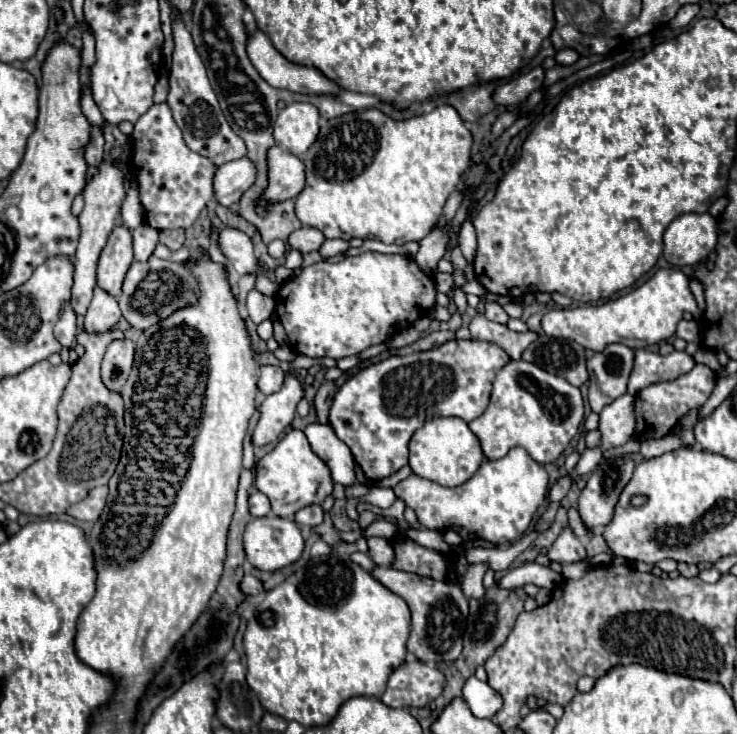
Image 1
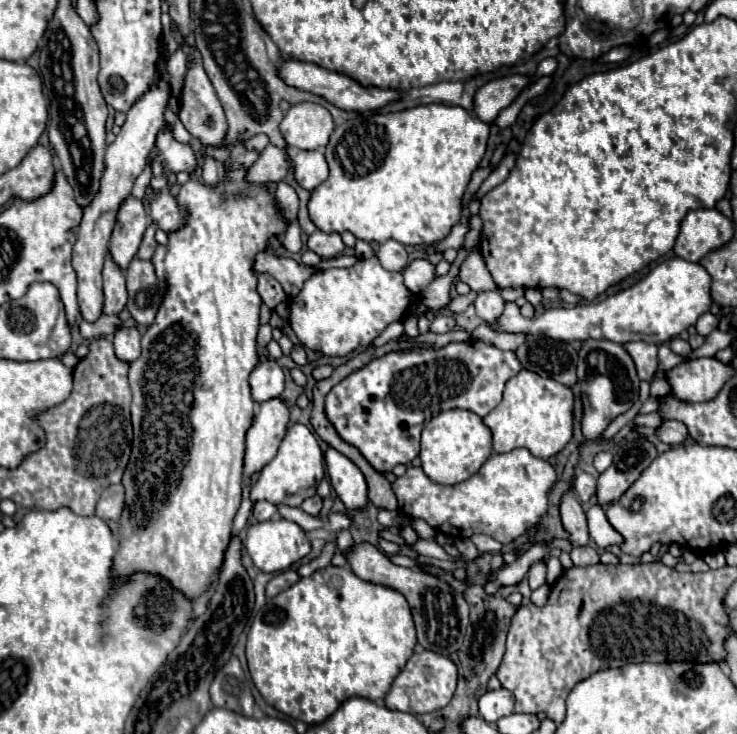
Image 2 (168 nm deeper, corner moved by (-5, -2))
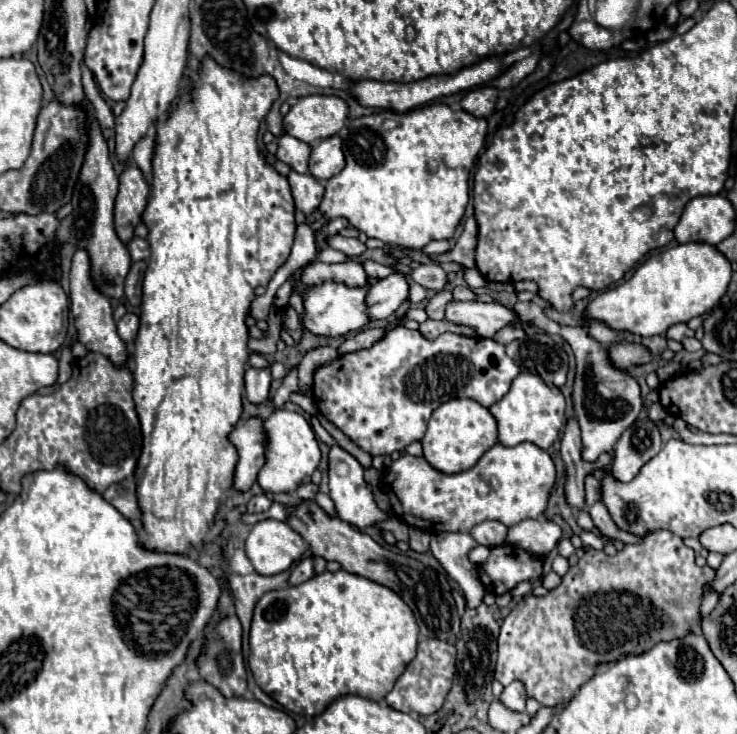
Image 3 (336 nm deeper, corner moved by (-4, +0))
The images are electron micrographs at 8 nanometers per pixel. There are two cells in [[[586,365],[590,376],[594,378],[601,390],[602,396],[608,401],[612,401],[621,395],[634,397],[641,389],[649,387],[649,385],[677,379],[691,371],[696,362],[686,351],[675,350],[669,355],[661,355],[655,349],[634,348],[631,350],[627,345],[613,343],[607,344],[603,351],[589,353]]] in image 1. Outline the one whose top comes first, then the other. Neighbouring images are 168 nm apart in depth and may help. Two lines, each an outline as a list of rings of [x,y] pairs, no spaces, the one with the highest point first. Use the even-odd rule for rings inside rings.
[[[621,343],[607,344],[603,351],[589,353],[590,376],[608,401],[628,395],[628,381],[634,367],[634,350]]]
[[[634,348],[634,367],[628,381],[628,395],[634,397],[644,387],[672,381],[691,371],[696,365],[686,351],[661,355],[655,349]]]

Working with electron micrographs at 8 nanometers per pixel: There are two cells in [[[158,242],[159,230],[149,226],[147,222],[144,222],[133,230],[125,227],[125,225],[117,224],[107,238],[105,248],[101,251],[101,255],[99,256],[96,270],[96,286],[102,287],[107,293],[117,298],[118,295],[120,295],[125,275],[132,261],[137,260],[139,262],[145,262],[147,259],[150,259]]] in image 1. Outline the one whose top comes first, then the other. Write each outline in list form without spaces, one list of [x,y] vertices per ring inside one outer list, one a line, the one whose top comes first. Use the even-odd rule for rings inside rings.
[[[144,222],[132,230],[134,260],[145,262],[151,258],[159,242],[159,230]]]
[[[117,224],[99,256],[96,286],[102,287],[117,298],[132,261],[134,261],[132,230],[125,225]]]

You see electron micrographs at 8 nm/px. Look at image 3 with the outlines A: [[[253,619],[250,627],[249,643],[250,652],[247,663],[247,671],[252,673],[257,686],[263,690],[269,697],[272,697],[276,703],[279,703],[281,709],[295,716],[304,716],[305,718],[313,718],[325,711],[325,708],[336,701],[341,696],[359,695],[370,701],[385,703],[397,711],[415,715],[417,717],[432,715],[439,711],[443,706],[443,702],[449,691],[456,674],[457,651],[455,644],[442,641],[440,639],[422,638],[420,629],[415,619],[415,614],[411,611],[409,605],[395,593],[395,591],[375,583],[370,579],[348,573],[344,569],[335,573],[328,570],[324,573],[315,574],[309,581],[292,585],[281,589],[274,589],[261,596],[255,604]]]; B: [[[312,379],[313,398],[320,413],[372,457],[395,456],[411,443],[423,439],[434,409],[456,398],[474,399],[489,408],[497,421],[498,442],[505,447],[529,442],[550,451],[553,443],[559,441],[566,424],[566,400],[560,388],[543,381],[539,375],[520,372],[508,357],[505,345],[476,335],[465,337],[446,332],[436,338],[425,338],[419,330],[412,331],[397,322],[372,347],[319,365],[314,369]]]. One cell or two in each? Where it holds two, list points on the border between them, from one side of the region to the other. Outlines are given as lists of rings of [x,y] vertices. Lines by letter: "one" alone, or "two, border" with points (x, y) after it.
A: two, border (421, 637), (417, 641), (414, 656), (395, 680), (394, 685), (383, 698), (383, 702)
B: two, border (519, 371), (510, 382), (506, 393), (491, 406), (487, 407)

